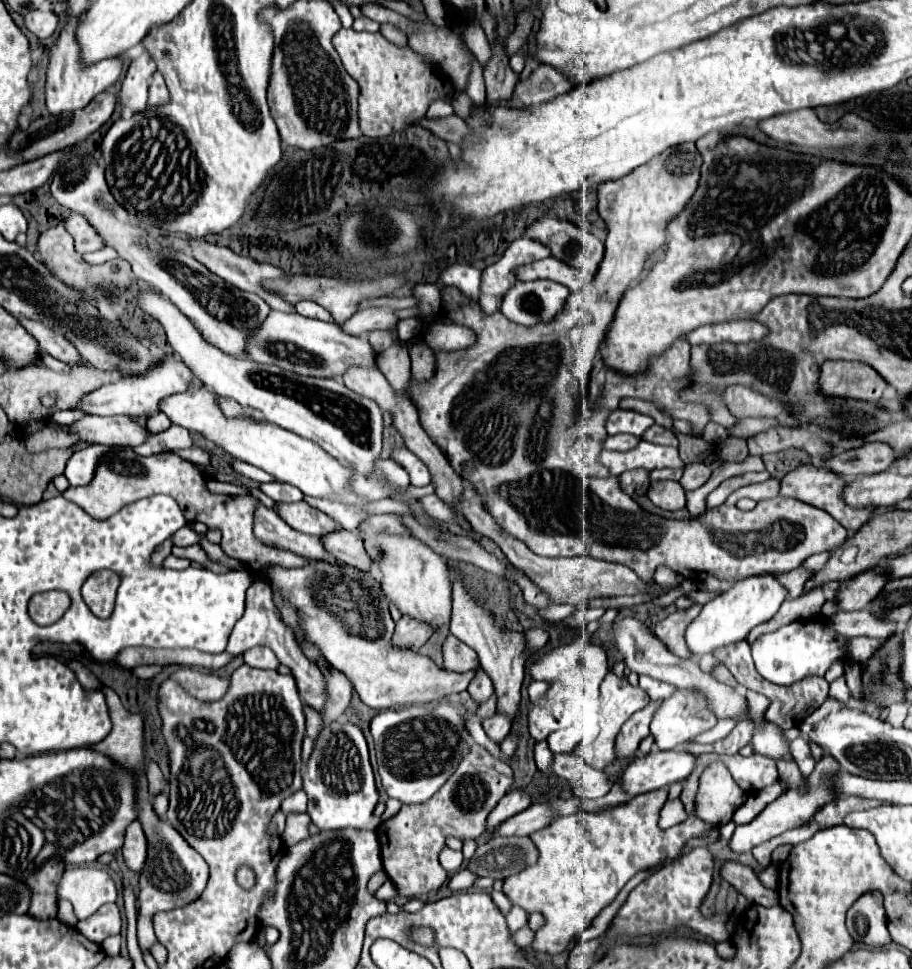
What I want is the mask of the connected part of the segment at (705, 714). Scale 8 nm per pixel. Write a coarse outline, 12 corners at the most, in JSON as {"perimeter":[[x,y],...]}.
{"perimeter":[[676,691],[650,723],[670,751],[712,729],[718,719]]}

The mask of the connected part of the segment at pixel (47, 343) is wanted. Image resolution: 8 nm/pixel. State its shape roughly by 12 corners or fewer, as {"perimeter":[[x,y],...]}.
{"perimeter":[[34,319],[20,325],[40,349],[68,365],[82,361],[62,333],[50,331]]}

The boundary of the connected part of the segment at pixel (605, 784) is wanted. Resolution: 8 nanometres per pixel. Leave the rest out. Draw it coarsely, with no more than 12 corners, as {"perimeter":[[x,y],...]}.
{"perimeter":[[554,755],[552,771],[572,785],[576,797],[610,791],[604,771],[580,757]]}

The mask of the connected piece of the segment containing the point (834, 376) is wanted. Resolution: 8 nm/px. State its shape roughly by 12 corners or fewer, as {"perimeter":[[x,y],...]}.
{"perimeter":[[826,361],[824,397],[880,401],[888,387],[870,365]]}

